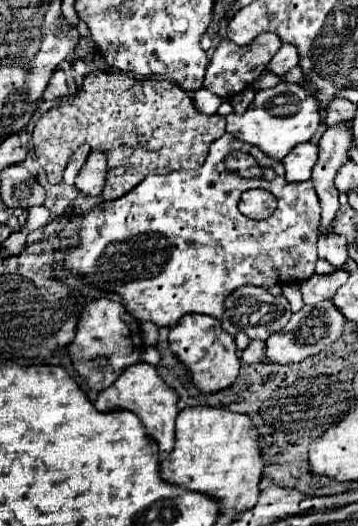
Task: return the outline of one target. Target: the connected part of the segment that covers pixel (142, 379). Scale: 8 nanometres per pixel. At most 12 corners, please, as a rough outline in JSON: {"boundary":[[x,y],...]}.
{"boundary":[[140,362],[100,392],[98,412],[134,412],[156,440],[174,450],[176,392]]}

